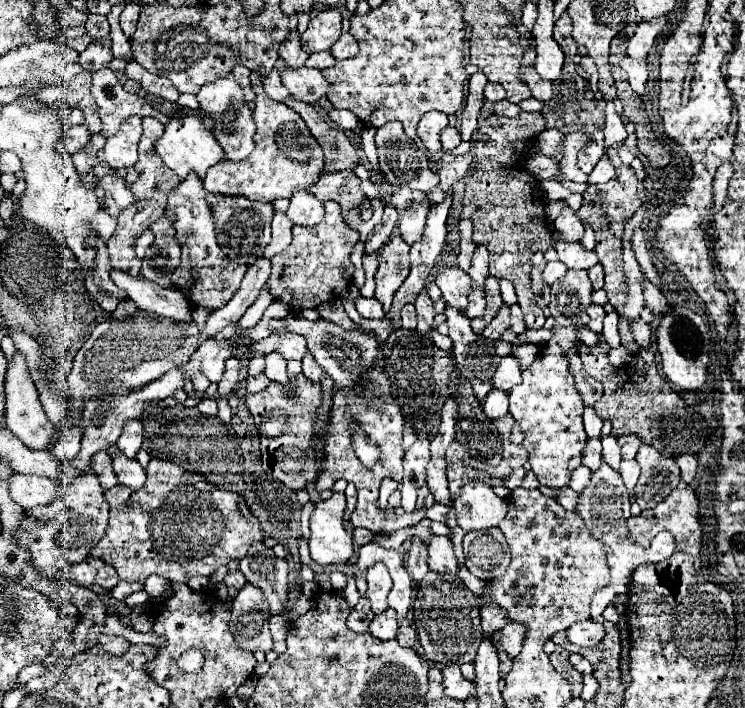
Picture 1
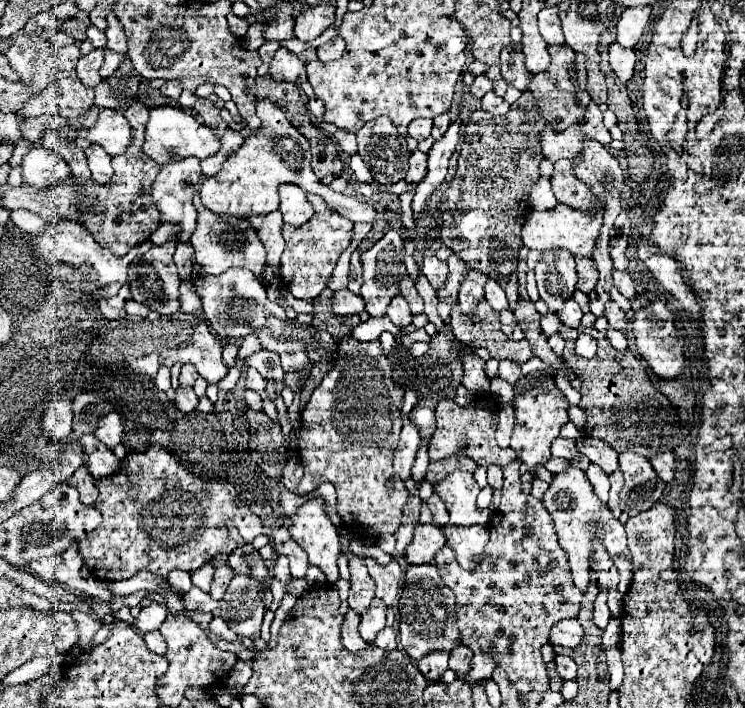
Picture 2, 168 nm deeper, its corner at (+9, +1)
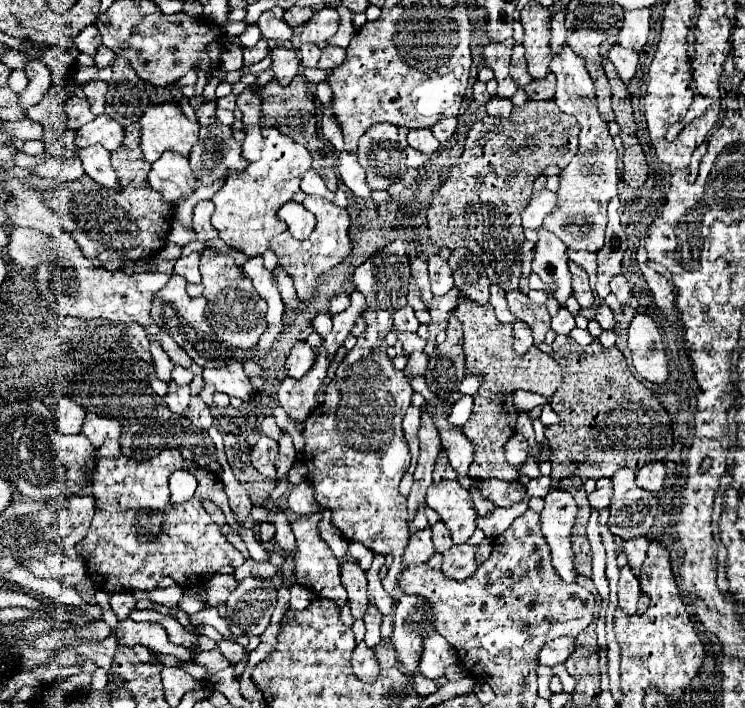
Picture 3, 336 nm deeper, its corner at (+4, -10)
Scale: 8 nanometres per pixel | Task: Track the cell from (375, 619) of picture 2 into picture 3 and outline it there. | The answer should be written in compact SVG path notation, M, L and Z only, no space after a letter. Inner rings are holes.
M370 604L370 606L366 608L362 620L364 620L364 624L366 624L366 638L364 638L364 642L366 642L368 646L376 646L376 644L382 640L382 636L380 636L380 620L382 620L382 614L378 612L376 606Z

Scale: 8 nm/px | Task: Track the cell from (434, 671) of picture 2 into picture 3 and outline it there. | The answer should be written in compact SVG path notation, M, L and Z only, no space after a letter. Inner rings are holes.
M430 632L428 636L424 636L424 652L422 652L418 670L426 678L430 678L430 680L440 678L444 674L444 670L456 662L458 662L456 650L438 632Z

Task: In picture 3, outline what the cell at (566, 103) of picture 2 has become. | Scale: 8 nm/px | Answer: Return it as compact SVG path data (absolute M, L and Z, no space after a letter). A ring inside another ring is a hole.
M552 72L546 78L532 80L526 86L528 96L530 98L536 98L536 100L550 100L554 96L554 90L556 90L556 76L552 76Z

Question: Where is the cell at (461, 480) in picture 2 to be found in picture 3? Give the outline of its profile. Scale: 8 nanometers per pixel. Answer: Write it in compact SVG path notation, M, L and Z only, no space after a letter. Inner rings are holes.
M458 482L430 484L426 504L440 514L442 522L452 532L454 544L464 544L476 530L476 510L468 500L468 490L464 490Z

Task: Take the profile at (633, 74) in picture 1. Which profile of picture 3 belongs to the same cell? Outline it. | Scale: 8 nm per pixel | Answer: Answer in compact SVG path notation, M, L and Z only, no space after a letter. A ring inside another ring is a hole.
M616 44L608 52L608 60L614 64L624 82L632 80L638 66L638 54L634 50L628 50L628 48L622 48L620 44Z

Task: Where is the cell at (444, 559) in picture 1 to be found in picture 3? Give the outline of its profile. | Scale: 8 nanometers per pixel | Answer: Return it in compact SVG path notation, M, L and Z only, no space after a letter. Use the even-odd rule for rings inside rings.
M430 526L424 530L416 530L410 536L410 542L402 554L402 564L410 566L410 564L422 564L426 562L432 554L434 554L434 546L432 546L432 532Z

